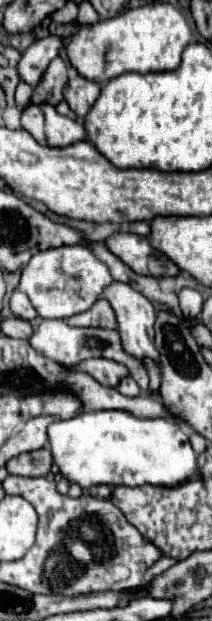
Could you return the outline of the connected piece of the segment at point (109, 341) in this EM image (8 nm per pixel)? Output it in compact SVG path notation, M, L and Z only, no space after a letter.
M44 319L40 323L40 327L34 331L34 335L30 337L30 345L32 345L32 349L36 353L40 353L40 355L44 355L44 357L48 357L52 361L58 361L58 363L62 363L66 367L72 367L78 361L84 361L84 359L90 359L90 357L104 357L104 359L112 359L116 363L122 363L130 371L130 375L134 377L134 381L138 383L138 387L148 393L148 375L146 375L146 369L138 363L136 357L132 357L132 355L128 355L124 351L120 335L114 329L70 327L62 319Z

